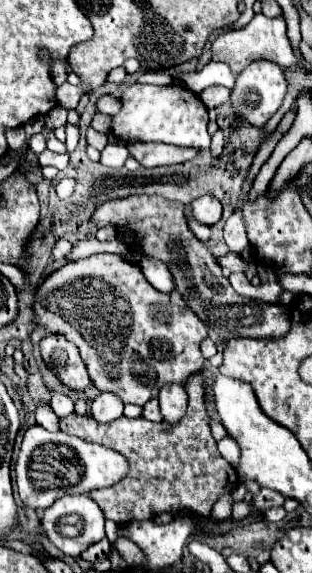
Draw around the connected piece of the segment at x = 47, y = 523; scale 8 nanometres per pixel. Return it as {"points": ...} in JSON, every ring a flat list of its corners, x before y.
{"points":[[74,495,74,497,62,497,58,499,50,509,42,515,42,527,48,539,70,557,80,557,82,551,86,551,90,545,98,543,104,537,104,515,100,507,90,499,90,495]]}

